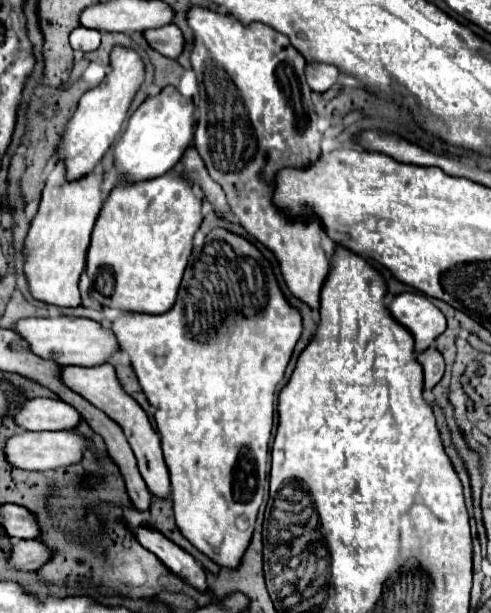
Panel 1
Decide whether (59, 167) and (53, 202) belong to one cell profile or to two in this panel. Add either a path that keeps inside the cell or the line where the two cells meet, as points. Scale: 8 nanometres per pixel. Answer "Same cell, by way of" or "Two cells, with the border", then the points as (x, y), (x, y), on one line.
Same cell, by way of (49, 186)

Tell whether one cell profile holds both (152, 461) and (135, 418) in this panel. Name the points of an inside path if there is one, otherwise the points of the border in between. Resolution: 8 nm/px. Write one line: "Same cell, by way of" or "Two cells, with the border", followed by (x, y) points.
Same cell, by way of (146, 438)

